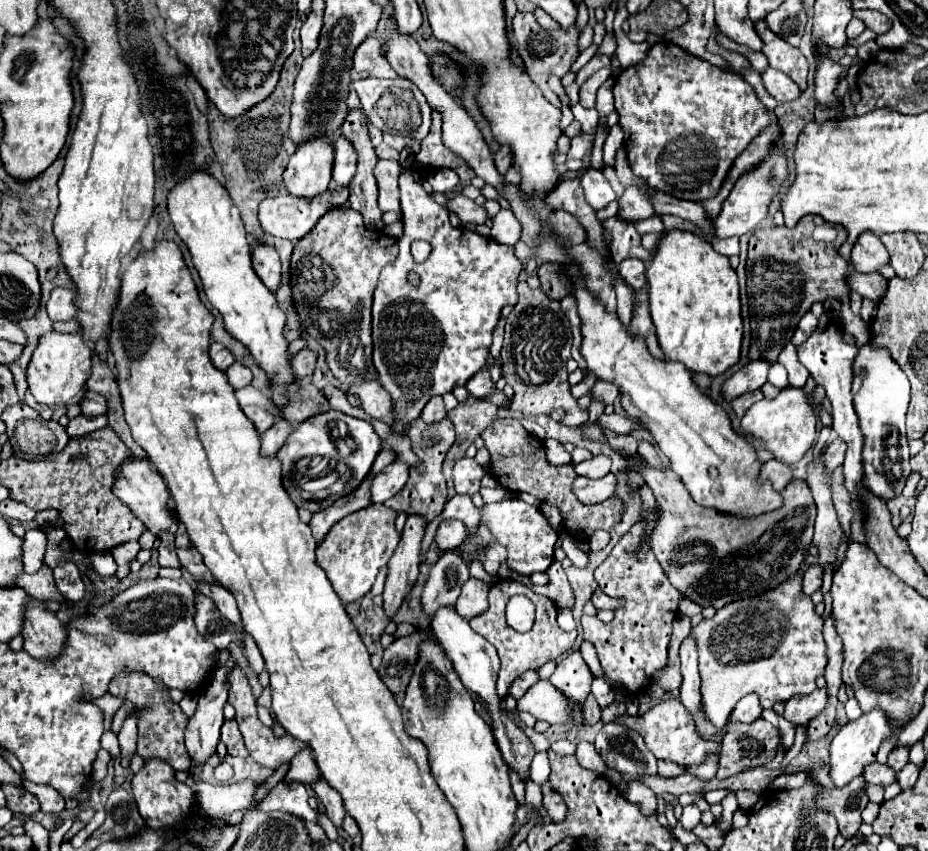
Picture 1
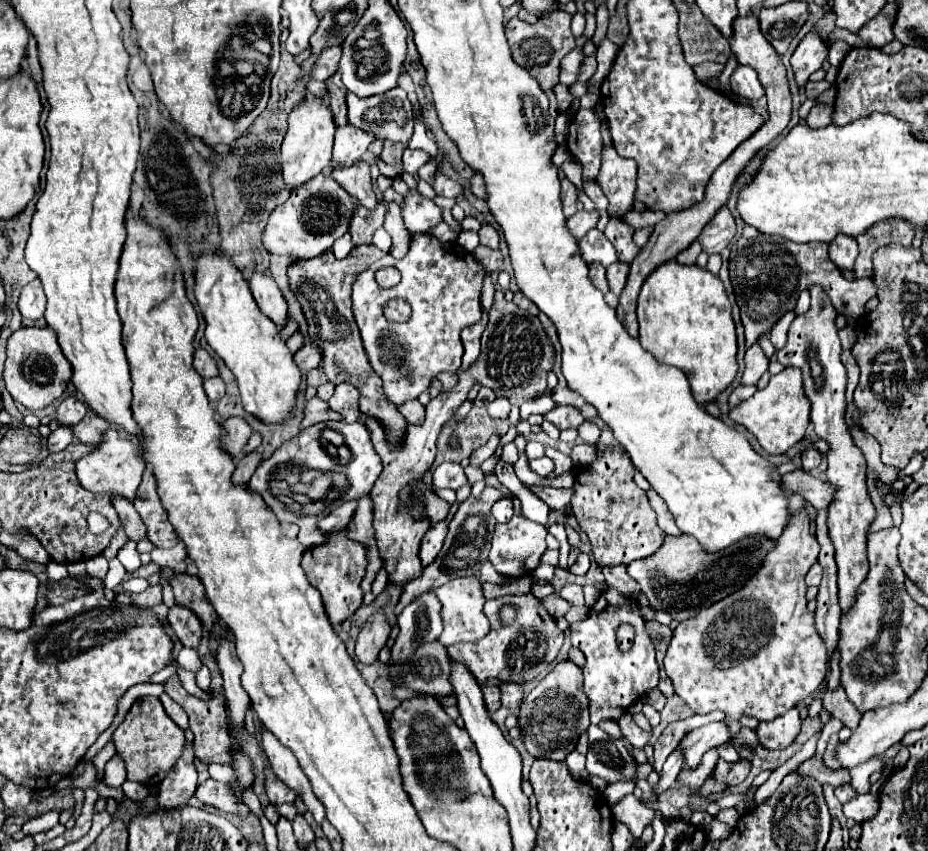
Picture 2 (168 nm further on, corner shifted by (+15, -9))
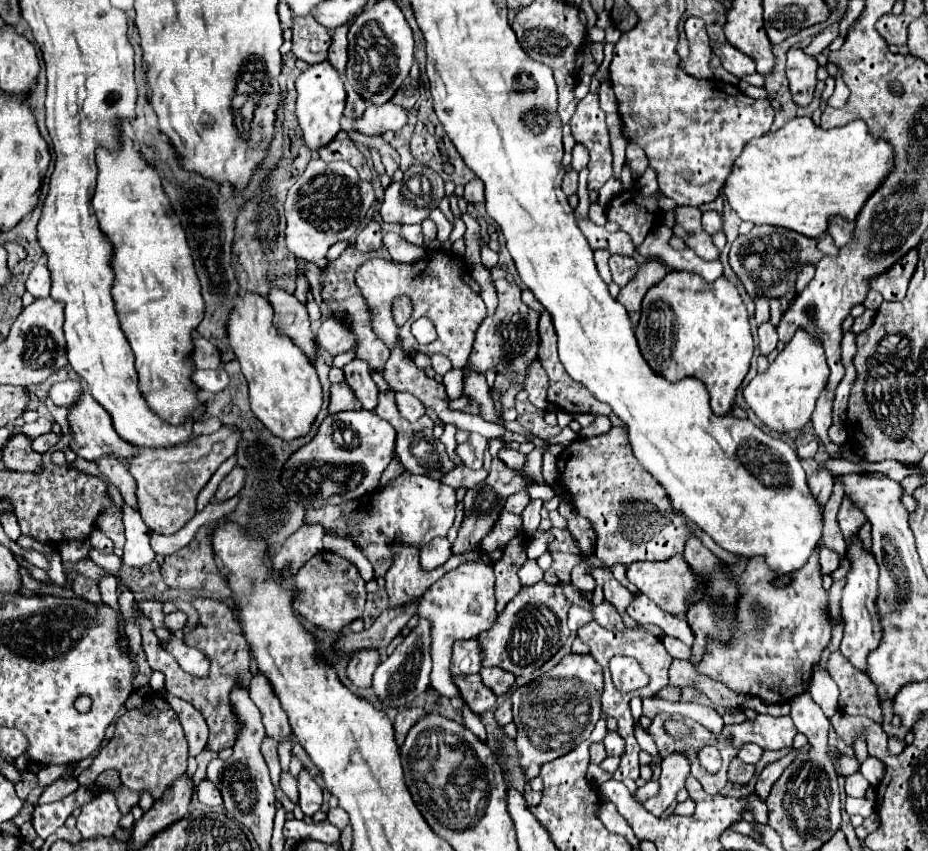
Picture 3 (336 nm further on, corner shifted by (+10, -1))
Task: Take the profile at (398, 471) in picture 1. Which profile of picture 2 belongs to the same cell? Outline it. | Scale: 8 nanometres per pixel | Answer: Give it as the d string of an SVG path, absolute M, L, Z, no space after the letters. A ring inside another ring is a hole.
M357 499L357 501L341 503L341 505L335 507L327 517L323 517L323 519L319 521L319 529L321 529L321 531L343 529L343 527L351 521L351 517L353 517L353 513L357 511L357 507L359 507L359 499Z

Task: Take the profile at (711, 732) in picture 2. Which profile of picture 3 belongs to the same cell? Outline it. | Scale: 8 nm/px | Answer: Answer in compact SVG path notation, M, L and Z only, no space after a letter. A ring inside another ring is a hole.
M674 753L662 759L662 773L658 777L660 791L656 797L642 803L644 809L648 809L652 815L664 815L664 811L674 805L676 793L684 787L684 779L688 773L690 773L690 765L684 755Z

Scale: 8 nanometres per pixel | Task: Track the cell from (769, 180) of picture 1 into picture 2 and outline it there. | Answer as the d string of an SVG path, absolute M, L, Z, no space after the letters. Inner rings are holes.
M723 205L717 215L703 227L703 233L699 235L699 243L703 247L705 253L713 255L713 253L721 253L735 237L737 225L735 219L729 211L727 205Z

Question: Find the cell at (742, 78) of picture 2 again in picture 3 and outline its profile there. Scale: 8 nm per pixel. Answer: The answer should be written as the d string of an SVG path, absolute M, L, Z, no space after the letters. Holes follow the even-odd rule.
M710 43L710 47L712 47L712 53L722 61L722 67L732 75L736 75L738 79L744 75L756 73L754 61L742 51L734 49L730 43Z

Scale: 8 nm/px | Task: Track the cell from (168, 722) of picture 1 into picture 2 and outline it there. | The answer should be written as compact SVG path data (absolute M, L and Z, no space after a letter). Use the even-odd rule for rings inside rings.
M139 697L125 721L113 733L115 749L125 759L127 781L137 781L143 785L159 785L165 775L171 771L175 761L181 757L181 749L185 743L183 729L165 713L161 701L157 697Z

